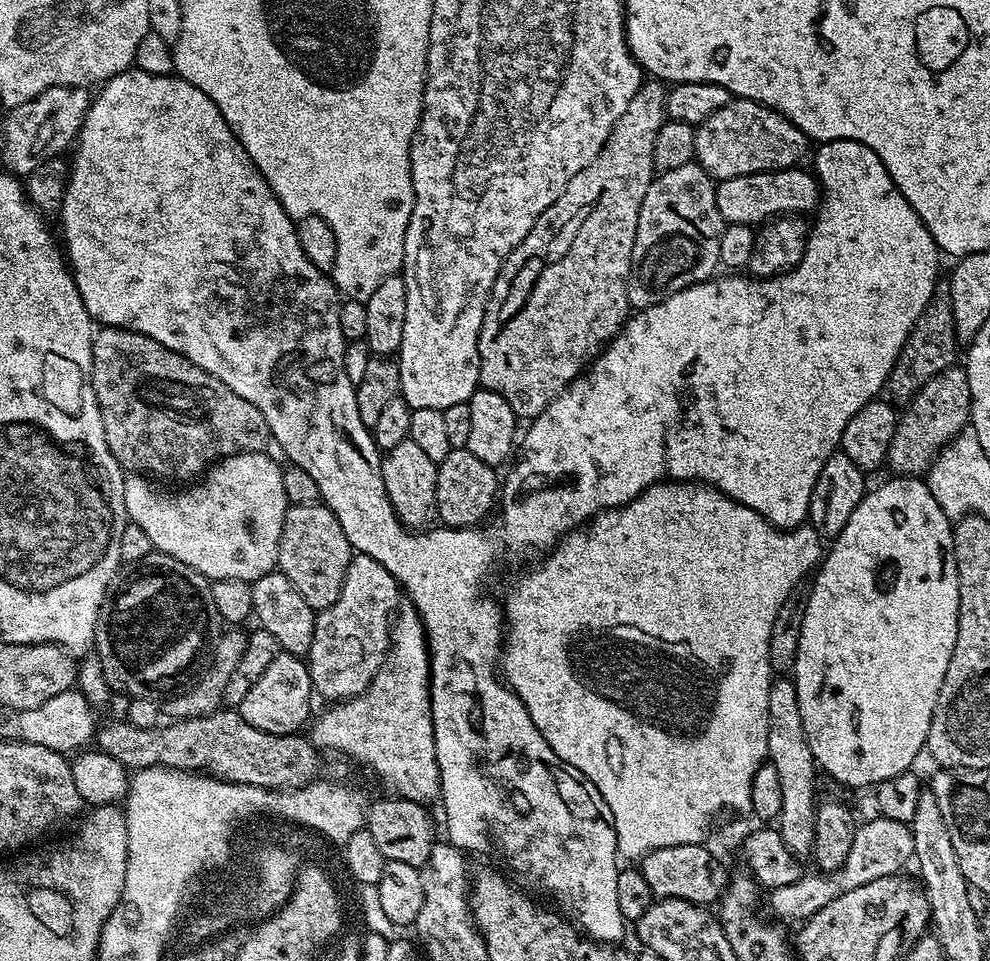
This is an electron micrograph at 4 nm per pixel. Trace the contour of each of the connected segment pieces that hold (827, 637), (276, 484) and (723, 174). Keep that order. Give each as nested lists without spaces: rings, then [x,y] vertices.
[[[914,476],[891,477],[885,484],[876,489],[865,491],[862,502],[850,514],[850,522],[841,530],[839,536],[831,541],[832,549],[827,549],[822,563],[815,569],[816,581],[812,584],[812,593],[807,593],[808,605],[802,618],[802,634],[798,642],[798,654],[794,665],[794,683],[798,710],[802,714],[802,726],[812,751],[812,759],[816,761],[819,771],[833,776],[840,784],[848,788],[868,788],[886,782],[886,778],[894,778],[898,774],[909,771],[913,767],[919,752],[925,751],[928,742],[928,731],[932,715],[938,702],[938,694],[942,690],[942,682],[946,678],[946,666],[950,666],[950,654],[954,654],[954,642],[958,638],[958,570],[954,558],[953,521],[934,502],[934,494],[930,494],[927,483]]]
[[[264,450],[236,452],[232,456],[217,459],[195,483],[181,487],[184,488],[181,492],[163,492],[152,485],[155,483],[151,479],[140,474],[125,475],[124,505],[129,521],[146,530],[157,553],[165,552],[169,561],[184,564],[207,576],[209,581],[238,578],[251,582],[262,578],[262,574],[277,567],[282,522],[290,506],[286,490],[282,490],[284,468],[276,465],[266,453]]]
[[[733,98],[726,106],[722,106],[722,110],[714,110],[714,114],[710,114],[710,118],[695,125],[695,130],[695,163],[701,164],[712,175],[712,179],[717,182],[738,178],[746,174],[775,173],[783,168],[795,168],[801,163],[800,159],[807,154],[808,147],[810,147],[807,134],[798,130],[798,126],[794,126],[794,122],[790,122],[776,109],[767,108],[765,104],[759,104],[753,100]]]

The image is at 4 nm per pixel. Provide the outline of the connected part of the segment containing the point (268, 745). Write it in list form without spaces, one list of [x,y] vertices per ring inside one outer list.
[[[217,710],[209,716],[160,722],[155,728],[139,728],[127,722],[108,724],[105,728],[103,725],[94,737],[94,744],[99,751],[110,754],[110,758],[118,758],[118,762],[122,762],[129,770],[177,768],[183,772],[213,776],[215,780],[225,780],[231,784],[249,784],[273,790],[305,788],[306,785],[321,779],[322,776],[320,772],[321,749],[317,748],[307,735],[279,736],[266,734],[262,730],[254,730],[254,726],[250,726],[250,722],[246,722],[246,718],[242,718],[236,710]]]

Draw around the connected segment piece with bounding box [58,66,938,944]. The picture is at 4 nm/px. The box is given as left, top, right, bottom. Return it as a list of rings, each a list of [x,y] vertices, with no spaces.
[[[135,66],[128,71],[118,74],[114,78],[104,81],[99,85],[100,92],[91,97],[88,105],[88,113],[80,127],[80,134],[74,141],[74,149],[76,153],[72,156],[72,164],[68,168],[68,179],[64,186],[64,197],[58,209],[60,215],[60,228],[64,231],[64,240],[62,236],[62,248],[66,253],[66,263],[72,273],[74,282],[78,286],[78,294],[82,298],[82,302],[86,306],[89,316],[97,325],[107,326],[109,328],[128,328],[132,332],[141,332],[150,338],[154,338],[154,342],[158,342],[162,346],[166,346],[170,350],[174,350],[178,354],[182,354],[182,358],[186,358],[190,362],[194,362],[194,366],[198,366],[202,370],[206,370],[206,374],[210,374],[214,378],[218,378],[218,382],[222,382],[226,386],[230,386],[230,390],[234,390],[234,394],[238,394],[238,398],[242,398],[246,402],[250,402],[250,406],[258,406],[258,410],[262,410],[262,418],[266,418],[266,426],[270,433],[271,439],[276,440],[276,444],[289,457],[291,463],[299,466],[302,470],[306,470],[306,474],[310,474],[310,478],[314,478],[314,482],[318,482],[318,490],[320,491],[320,500],[334,514],[334,518],[338,518],[338,523],[342,526],[342,531],[346,533],[346,538],[352,543],[356,552],[366,554],[370,558],[374,558],[374,562],[382,562],[382,566],[386,566],[386,570],[390,570],[390,574],[400,585],[401,589],[410,599],[411,607],[416,609],[416,613],[420,615],[420,620],[424,623],[424,639],[428,646],[428,666],[430,669],[430,694],[432,695],[432,721],[434,722],[434,750],[436,751],[436,770],[438,773],[438,796],[442,801],[444,799],[444,824],[448,827],[447,843],[463,850],[465,853],[481,852],[484,856],[493,856],[494,859],[504,859],[503,867],[510,873],[511,879],[515,881],[519,887],[527,890],[529,893],[535,894],[537,897],[543,898],[545,901],[551,902],[558,909],[560,915],[572,921],[584,935],[589,936],[591,940],[599,940],[601,944],[616,944],[624,936],[624,927],[626,921],[622,910],[618,910],[618,874],[620,868],[618,861],[618,853],[616,850],[616,831],[612,825],[612,815],[610,814],[610,806],[606,806],[606,798],[602,798],[602,794],[594,786],[594,782],[590,782],[577,768],[570,767],[569,764],[558,758],[558,754],[554,754],[554,750],[546,742],[546,738],[542,738],[542,734],[538,730],[538,726],[534,726],[534,718],[530,718],[530,714],[526,710],[526,706],[518,698],[518,694],[514,694],[512,689],[504,683],[503,679],[498,675],[498,665],[502,660],[502,633],[506,628],[504,613],[498,600],[492,596],[484,596],[484,576],[488,576],[492,572],[492,567],[499,560],[504,560],[509,556],[512,560],[524,560],[527,556],[532,556],[535,552],[539,554],[547,553],[556,547],[569,532],[587,525],[593,516],[599,512],[607,512],[609,508],[620,508],[623,504],[628,504],[636,496],[641,496],[652,484],[659,484],[664,481],[668,482],[699,482],[708,484],[711,488],[717,488],[722,494],[726,494],[734,502],[738,502],[742,506],[750,506],[750,510],[754,510],[758,514],[762,514],[772,523],[775,528],[781,530],[796,530],[801,527],[808,519],[808,507],[810,506],[810,498],[814,490],[814,482],[818,482],[818,474],[822,470],[822,466],[826,466],[826,462],[832,456],[833,452],[840,448],[840,439],[846,430],[846,422],[850,422],[850,418],[854,418],[854,414],[858,414],[858,410],[862,410],[862,406],[866,406],[871,400],[877,399],[885,391],[888,375],[892,373],[894,362],[898,358],[898,354],[902,350],[902,346],[906,342],[906,338],[910,334],[910,330],[914,326],[914,322],[918,318],[918,314],[922,314],[922,310],[932,300],[932,295],[938,283],[936,277],[936,256],[938,257],[938,249],[934,238],[930,234],[930,230],[926,230],[926,226],[922,222],[922,218],[918,218],[918,214],[914,210],[914,206],[910,206],[910,202],[906,202],[906,198],[902,194],[902,190],[898,190],[898,186],[894,182],[894,178],[890,178],[890,174],[886,170],[886,166],[882,162],[882,158],[878,158],[878,154],[874,154],[874,150],[870,146],[866,146],[857,140],[826,140],[819,145],[820,148],[816,152],[816,168],[814,167],[814,175],[820,182],[821,198],[819,205],[814,213],[814,219],[810,224],[808,233],[808,241],[806,242],[806,250],[802,254],[802,258],[788,272],[782,272],[778,276],[769,276],[767,278],[753,278],[748,274],[732,274],[729,280],[716,280],[717,278],[709,278],[703,280],[701,284],[692,284],[686,290],[682,290],[678,294],[670,294],[670,298],[666,298],[662,302],[658,302],[649,308],[642,308],[633,311],[628,319],[624,322],[624,327],[616,333],[613,340],[609,340],[606,347],[601,351],[600,355],[592,361],[590,367],[583,374],[571,380],[568,385],[563,388],[557,396],[553,398],[544,407],[538,415],[531,421],[532,424],[528,428],[528,433],[523,433],[522,439],[518,444],[518,451],[514,456],[514,463],[511,465],[512,473],[508,477],[503,477],[502,487],[498,492],[498,512],[500,508],[500,521],[497,522],[496,528],[484,528],[485,526],[473,526],[470,528],[449,528],[447,526],[432,526],[427,530],[413,530],[407,528],[402,521],[396,517],[394,506],[390,502],[390,498],[386,494],[386,482],[382,482],[382,459],[381,449],[376,447],[376,441],[373,440],[369,428],[362,422],[361,416],[358,414],[358,402],[356,401],[356,385],[350,382],[350,378],[346,378],[346,366],[344,365],[344,350],[346,341],[342,334],[342,326],[338,326],[338,310],[340,309],[342,300],[338,295],[338,289],[332,283],[329,273],[318,270],[318,266],[314,266],[314,262],[310,262],[310,258],[306,258],[306,254],[302,250],[302,246],[298,242],[298,234],[296,233],[296,224],[292,217],[286,214],[286,210],[278,202],[278,198],[270,190],[270,186],[266,182],[266,178],[258,170],[258,166],[254,166],[254,162],[250,158],[250,154],[246,154],[246,150],[242,146],[242,142],[238,142],[238,138],[234,134],[234,130],[230,130],[230,126],[226,122],[226,118],[222,118],[222,114],[218,110],[218,106],[210,99],[206,98],[206,94],[202,94],[202,90],[198,90],[198,86],[190,86],[190,82],[186,82],[178,75],[155,76],[154,74],[146,74]]]

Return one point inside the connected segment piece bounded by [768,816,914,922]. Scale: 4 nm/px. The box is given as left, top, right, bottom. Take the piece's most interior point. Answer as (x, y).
(881, 848)

